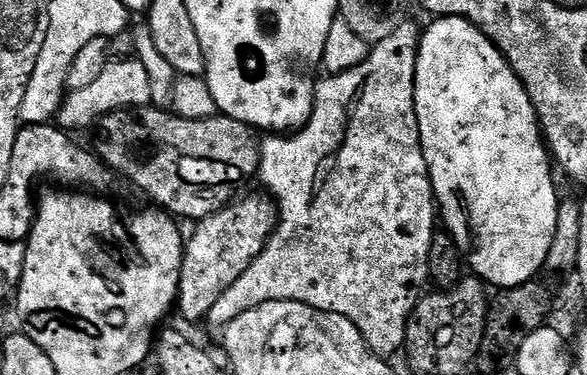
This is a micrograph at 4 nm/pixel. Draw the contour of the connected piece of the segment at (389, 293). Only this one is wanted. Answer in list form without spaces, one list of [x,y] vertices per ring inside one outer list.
[[[403,23],[395,31],[391,31],[391,35],[387,35],[381,41],[378,41],[369,50],[369,56],[365,58],[363,63],[359,63],[355,67],[351,67],[347,71],[342,73],[334,73],[332,75],[325,75],[316,82],[313,91],[313,110],[309,116],[309,122],[300,129],[300,131],[294,132],[293,135],[297,139],[297,161],[293,161],[293,165],[289,165],[289,169],[285,169],[285,165],[281,165],[281,169],[271,171],[267,173],[267,180],[269,180],[268,192],[275,198],[277,208],[279,210],[279,216],[277,218],[277,227],[273,232],[272,237],[269,238],[265,245],[265,249],[257,258],[251,263],[249,267],[236,279],[235,283],[231,284],[231,287],[227,287],[223,295],[219,297],[219,301],[215,303],[210,309],[209,316],[207,318],[208,324],[218,325],[218,327],[224,327],[230,324],[235,318],[243,313],[243,311],[251,311],[251,307],[260,308],[263,303],[268,301],[284,301],[286,299],[290,301],[304,301],[306,303],[315,303],[318,309],[328,309],[335,311],[339,315],[343,315],[347,319],[351,319],[351,323],[355,323],[355,327],[359,329],[363,335],[363,339],[369,345],[371,352],[377,354],[378,357],[386,359],[392,358],[392,353],[400,354],[405,344],[405,328],[409,322],[409,316],[411,311],[417,306],[417,302],[421,300],[423,296],[423,290],[426,288],[429,281],[429,272],[427,271],[427,255],[431,251],[431,243],[433,242],[433,234],[435,232],[435,226],[433,226],[433,217],[435,221],[435,198],[433,196],[433,184],[429,178],[429,168],[425,162],[425,156],[421,150],[421,140],[419,139],[419,123],[417,122],[417,116],[415,115],[415,67],[417,66],[417,47],[419,44],[419,29],[415,26],[409,25],[410,23]]]

